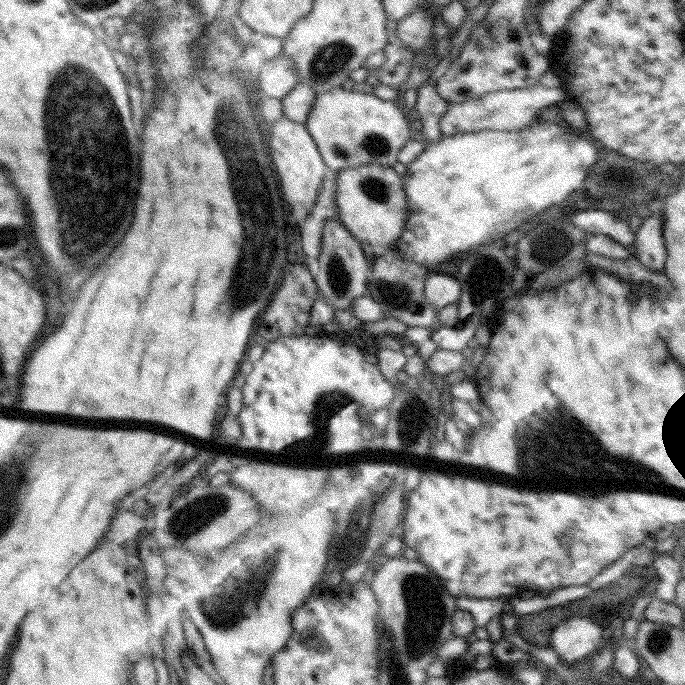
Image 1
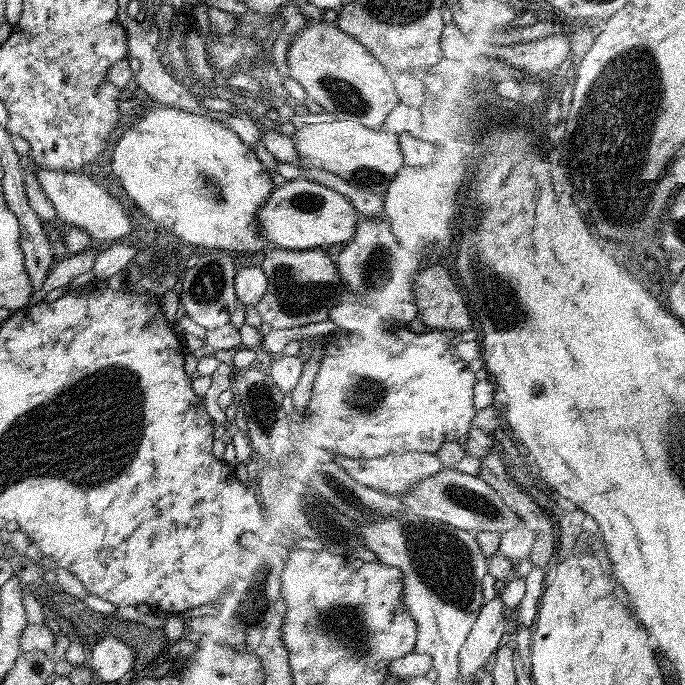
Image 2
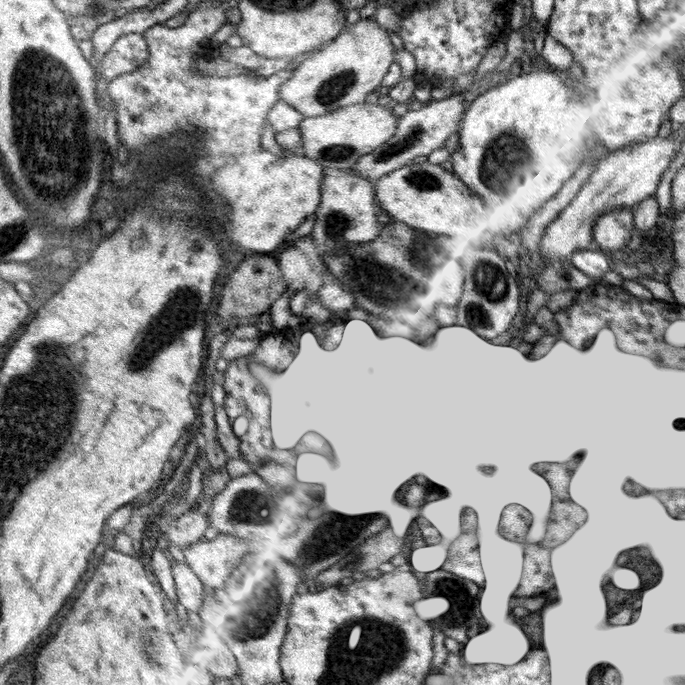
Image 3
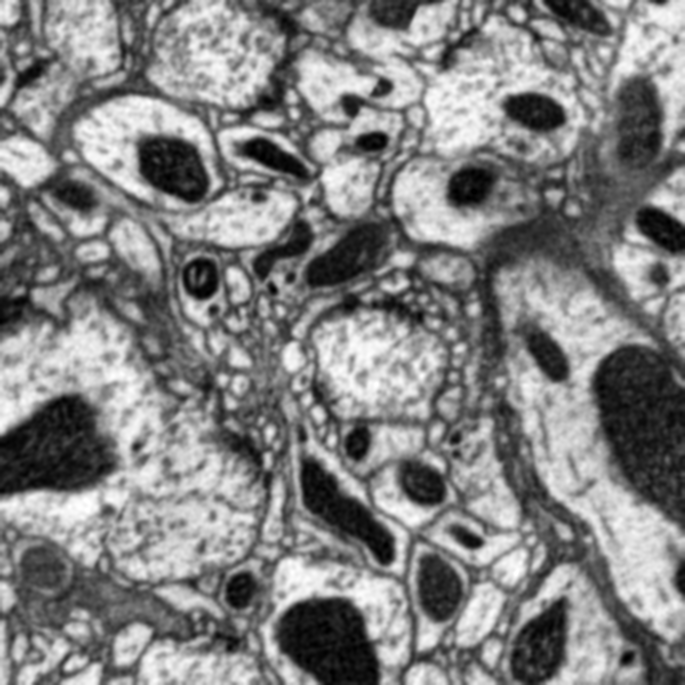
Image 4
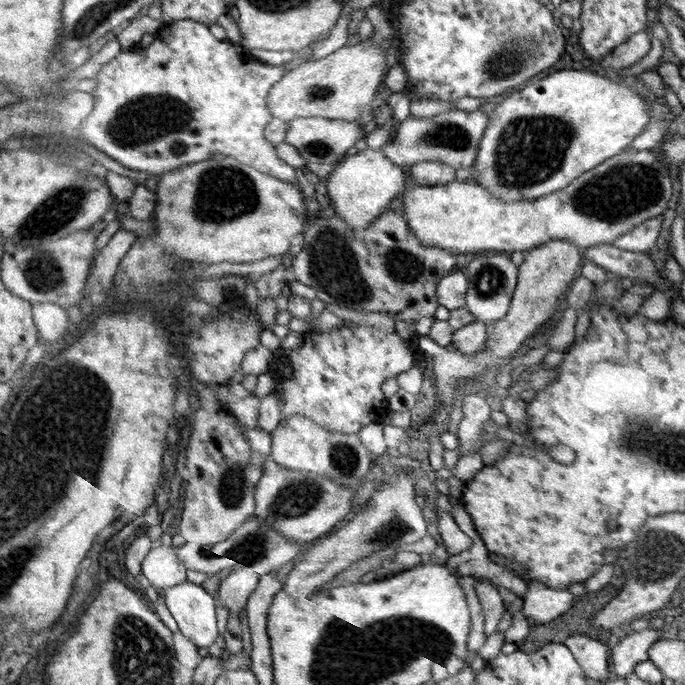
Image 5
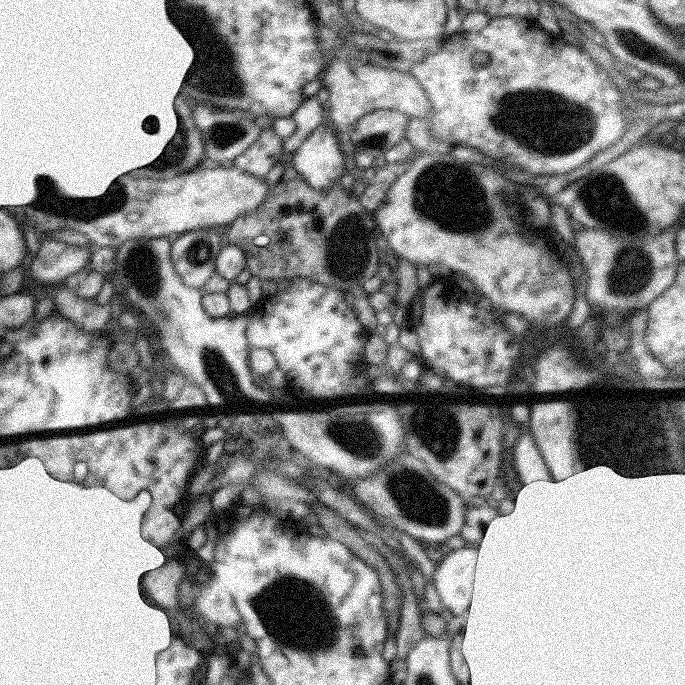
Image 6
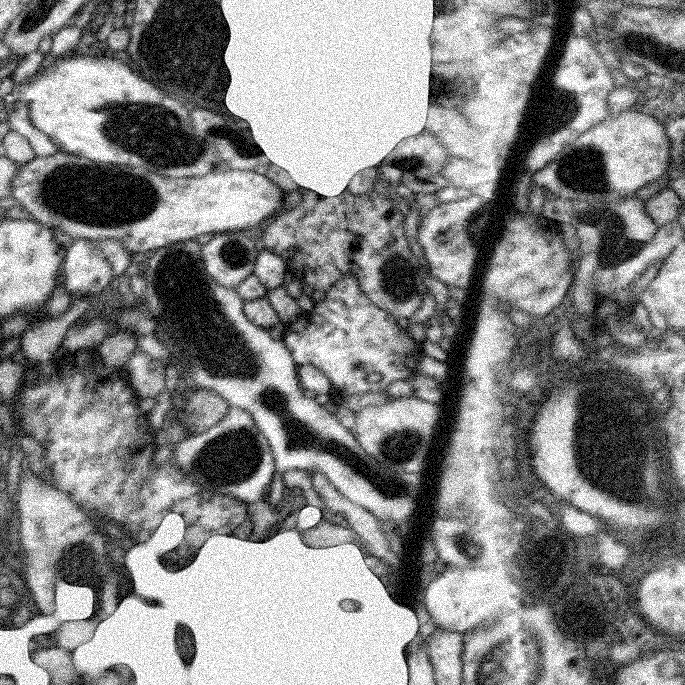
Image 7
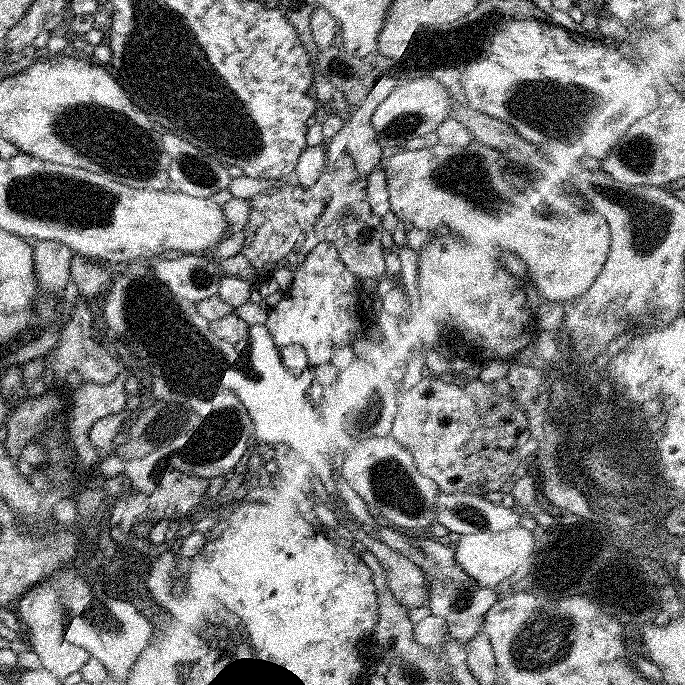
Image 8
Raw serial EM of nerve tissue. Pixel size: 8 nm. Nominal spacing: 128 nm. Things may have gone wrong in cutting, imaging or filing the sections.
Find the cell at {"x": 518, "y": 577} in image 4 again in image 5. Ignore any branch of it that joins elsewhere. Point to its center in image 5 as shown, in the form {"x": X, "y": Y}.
{"x": 161, "y": 569}

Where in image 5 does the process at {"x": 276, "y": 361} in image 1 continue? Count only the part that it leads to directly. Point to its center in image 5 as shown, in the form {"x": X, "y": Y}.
{"x": 337, "y": 379}

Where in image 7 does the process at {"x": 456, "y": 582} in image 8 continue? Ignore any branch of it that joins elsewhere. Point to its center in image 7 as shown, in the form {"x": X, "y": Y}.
{"x": 445, "y": 649}

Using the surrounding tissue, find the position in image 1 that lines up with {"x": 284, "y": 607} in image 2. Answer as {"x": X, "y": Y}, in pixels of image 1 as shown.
{"x": 391, "y": 632}

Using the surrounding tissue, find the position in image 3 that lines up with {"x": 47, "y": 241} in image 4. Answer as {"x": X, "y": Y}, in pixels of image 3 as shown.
{"x": 643, "y": 257}

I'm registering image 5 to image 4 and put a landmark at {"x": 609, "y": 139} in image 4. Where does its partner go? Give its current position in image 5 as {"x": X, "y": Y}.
{"x": 87, "y": 136}

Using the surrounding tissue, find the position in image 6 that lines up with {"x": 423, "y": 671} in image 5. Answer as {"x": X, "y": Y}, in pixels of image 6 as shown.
{"x": 274, "y": 669}

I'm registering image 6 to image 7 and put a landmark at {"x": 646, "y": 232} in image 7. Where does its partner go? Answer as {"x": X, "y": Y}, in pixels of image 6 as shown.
{"x": 667, "y": 263}

